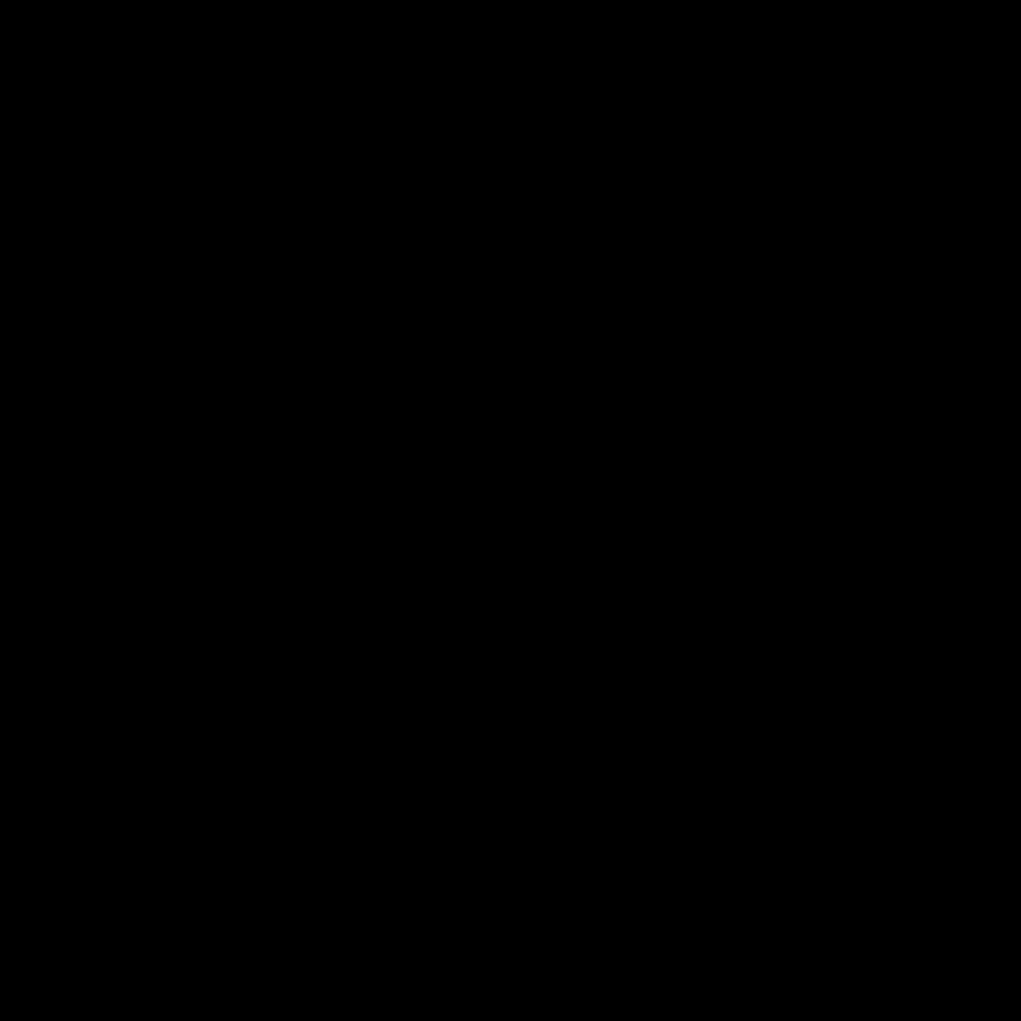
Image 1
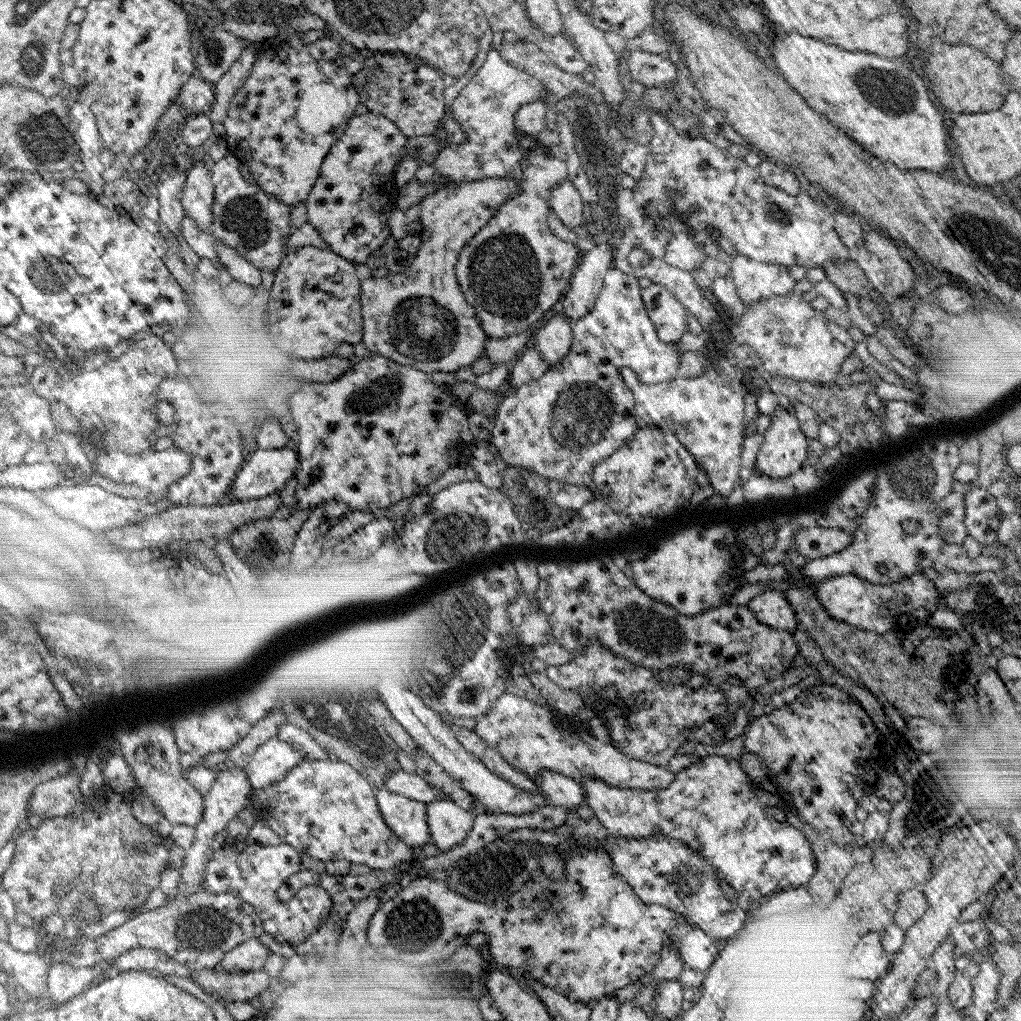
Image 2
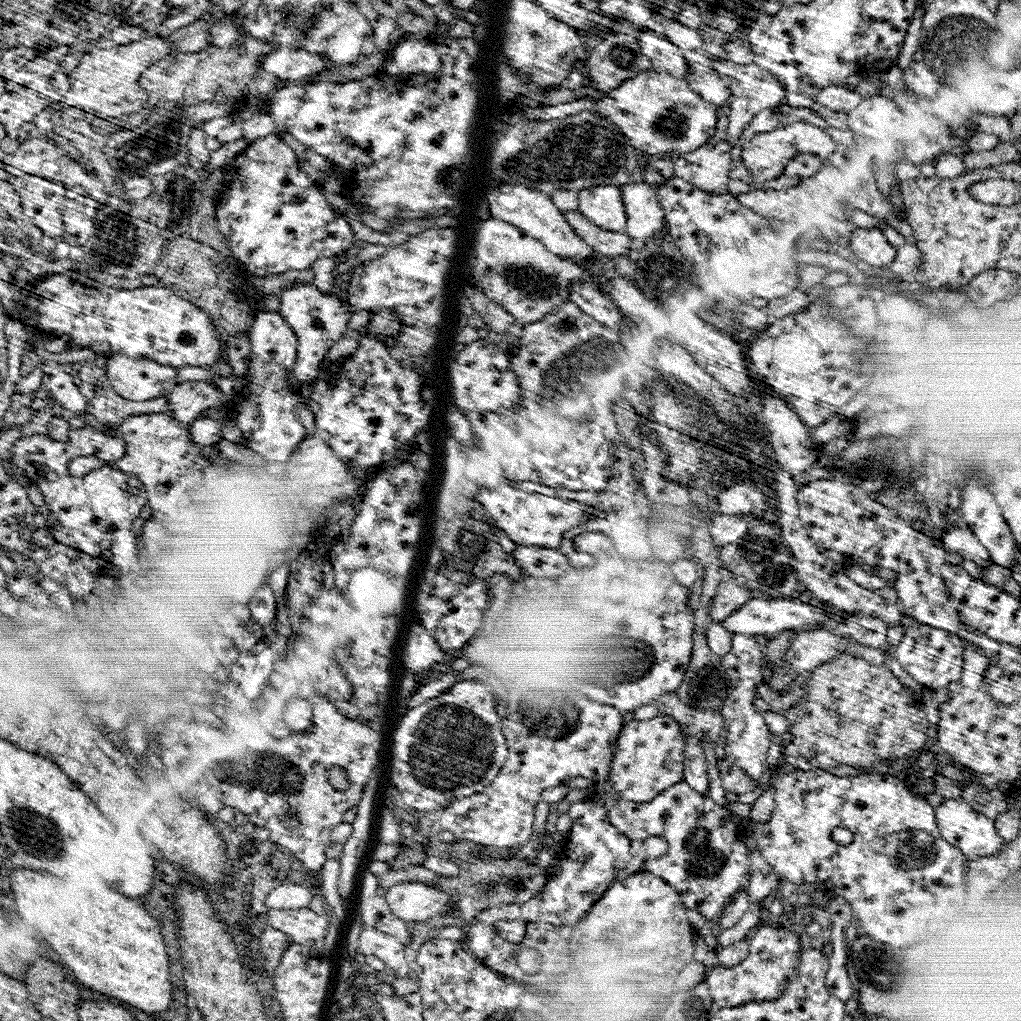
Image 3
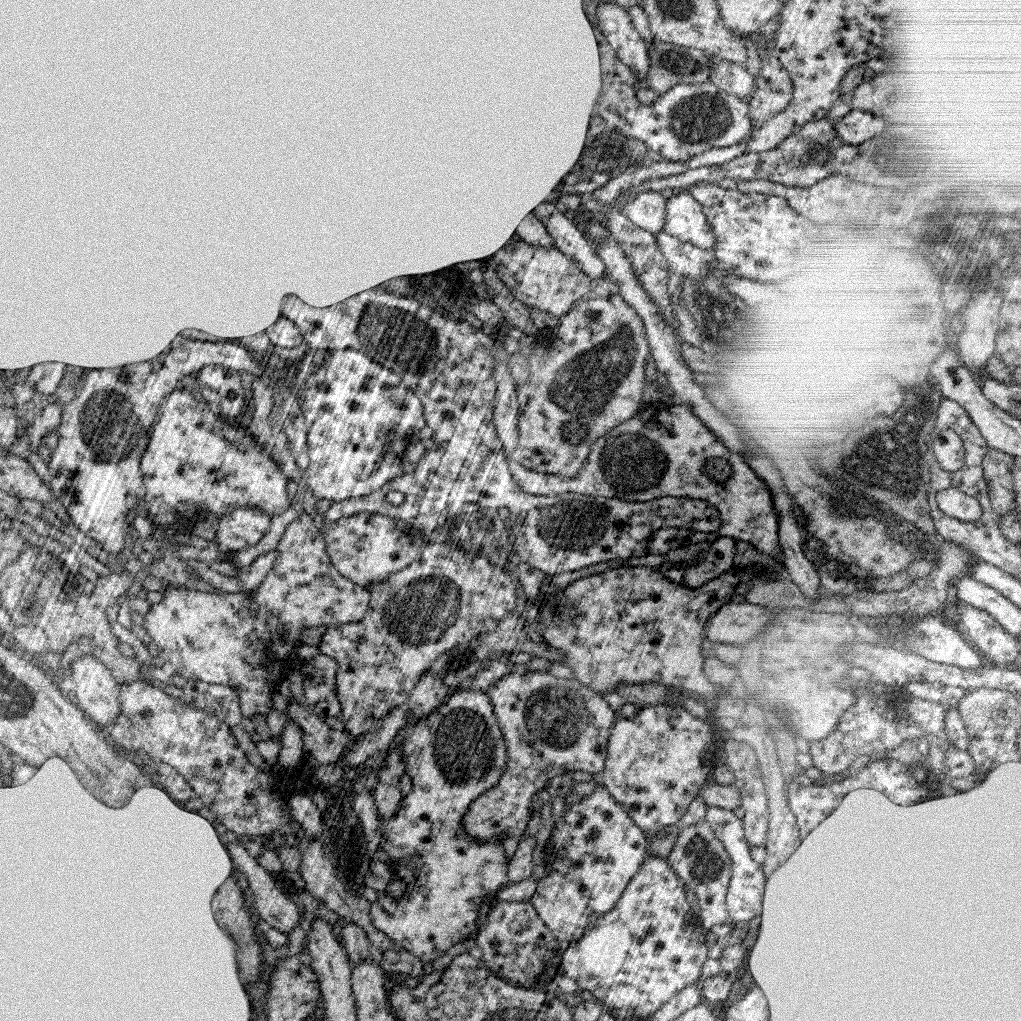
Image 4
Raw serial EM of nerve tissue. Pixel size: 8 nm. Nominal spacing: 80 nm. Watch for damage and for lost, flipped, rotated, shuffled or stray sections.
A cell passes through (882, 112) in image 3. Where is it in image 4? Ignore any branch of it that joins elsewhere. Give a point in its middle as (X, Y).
(857, 126)

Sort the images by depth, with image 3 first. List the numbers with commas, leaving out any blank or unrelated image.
3, 2, 4

